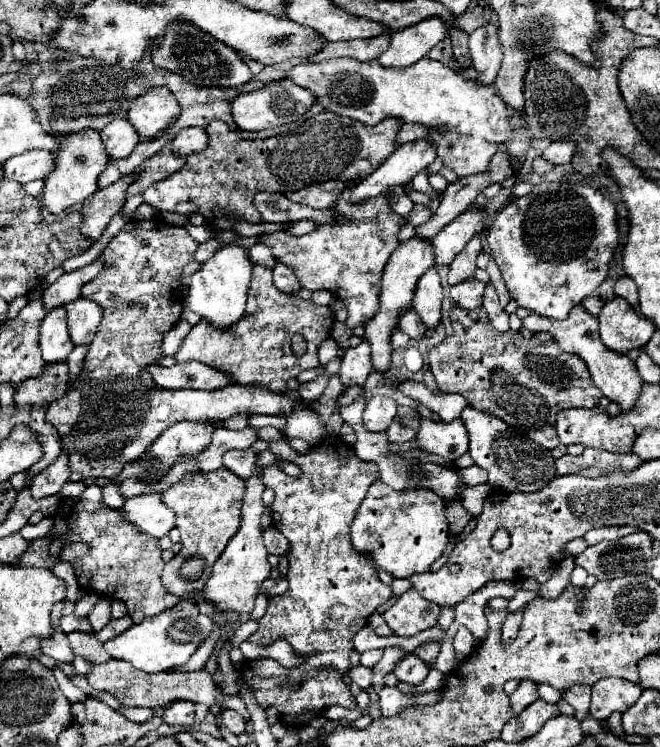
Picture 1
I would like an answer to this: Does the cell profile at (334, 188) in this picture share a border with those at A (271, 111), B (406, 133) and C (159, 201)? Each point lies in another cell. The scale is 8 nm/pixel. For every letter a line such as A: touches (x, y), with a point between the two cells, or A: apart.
A: apart
B: apart
C: touches (314, 183)

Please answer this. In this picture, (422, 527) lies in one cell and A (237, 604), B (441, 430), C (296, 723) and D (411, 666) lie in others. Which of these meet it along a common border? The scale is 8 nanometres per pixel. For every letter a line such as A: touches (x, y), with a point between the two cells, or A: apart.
A: apart
B: apart
C: touches (351, 528)
D: apart

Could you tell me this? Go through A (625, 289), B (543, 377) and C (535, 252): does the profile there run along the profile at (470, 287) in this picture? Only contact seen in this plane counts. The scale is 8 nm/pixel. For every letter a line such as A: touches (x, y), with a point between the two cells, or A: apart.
A: apart
B: touches (468, 309)
C: apart

